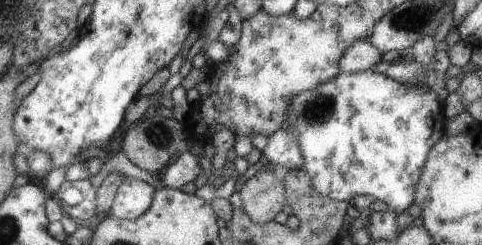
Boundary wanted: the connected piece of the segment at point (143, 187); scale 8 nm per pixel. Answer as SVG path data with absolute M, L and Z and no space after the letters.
M123 177L112 200L110 214L118 219L132 221L149 208L154 192L153 187L143 181Z

